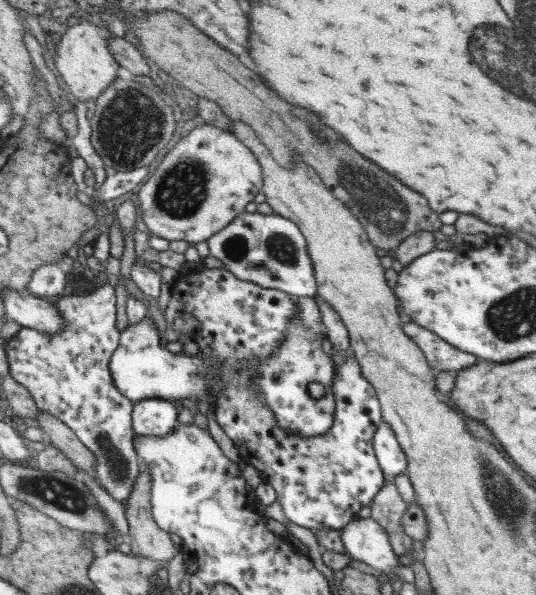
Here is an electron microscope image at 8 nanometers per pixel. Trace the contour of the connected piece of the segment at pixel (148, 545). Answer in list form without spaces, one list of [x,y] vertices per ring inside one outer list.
[[[142,461],[141,464],[141,474],[138,481],[135,481],[131,500],[125,504],[129,526],[128,542],[133,554],[152,558],[164,565],[181,550],[175,548],[171,536],[155,521],[151,504],[152,477],[149,467]]]

